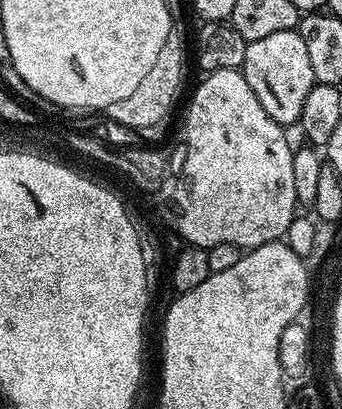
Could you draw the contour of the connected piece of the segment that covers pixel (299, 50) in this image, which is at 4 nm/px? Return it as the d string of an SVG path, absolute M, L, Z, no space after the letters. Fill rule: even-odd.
M299 29L270 32L263 40L254 40L246 48L246 60L242 67L246 84L254 88L258 104L266 108L266 114L278 125L295 127L302 116L302 104L310 96L310 88L317 83L314 68L310 65L310 52Z

